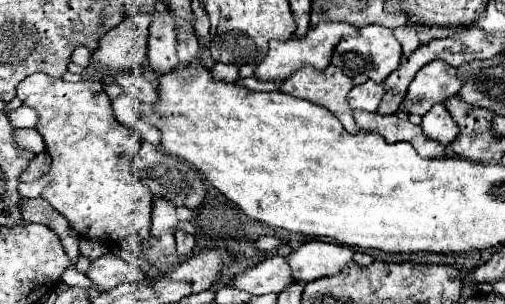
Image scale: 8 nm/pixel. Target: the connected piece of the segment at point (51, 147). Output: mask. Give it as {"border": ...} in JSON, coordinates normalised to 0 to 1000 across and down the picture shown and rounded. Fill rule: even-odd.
{"border":[[[67,240],[36,280],[36,319],[48,345],[71,359],[79,372],[79,398],[71,424],[83,438],[91,464],[91,497],[103,523],[99,569],[107,602],[87,622],[83,648],[123,701],[143,753],[158,780],[174,780],[186,793],[234,793],[234,786],[273,786],[281,806],[297,780],[297,711],[301,694],[301,635],[285,595],[261,569],[261,516],[273,497],[277,444],[234,405],[222,378],[222,339],[206,306],[198,266],[154,266],[135,273],[127,260],[111,260],[87,240]]]}

